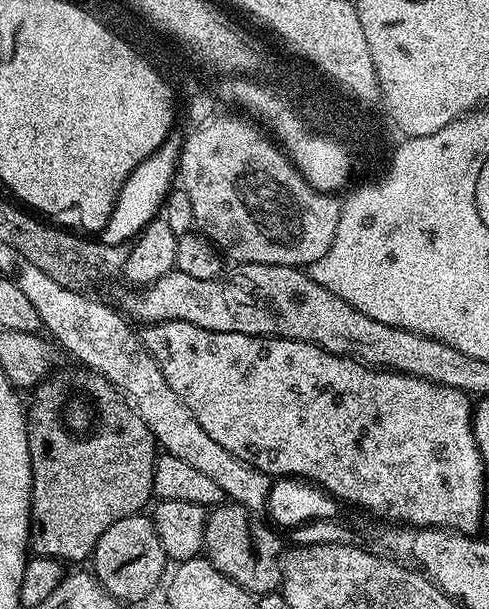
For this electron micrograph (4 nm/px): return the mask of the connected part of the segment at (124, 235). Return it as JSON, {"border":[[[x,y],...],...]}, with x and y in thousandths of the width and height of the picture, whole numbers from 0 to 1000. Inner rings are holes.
{"border":[[[352,212],[319,250],[297,259],[264,286],[262,296],[247,307],[237,337],[231,340],[229,356],[213,376],[202,381],[202,394],[213,401],[249,401],[272,394],[313,361],[329,345],[342,317],[352,310],[362,289],[366,258],[372,255],[378,220]]]}

